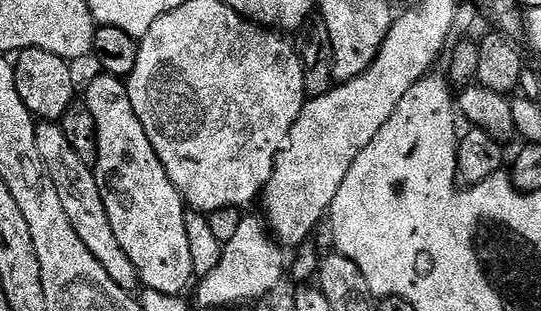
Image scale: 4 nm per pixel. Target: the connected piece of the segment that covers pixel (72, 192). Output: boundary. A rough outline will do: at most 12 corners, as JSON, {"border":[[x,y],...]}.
{"border":[[40,120],[45,159],[65,215],[117,287],[141,285],[86,165],[62,124]]}

